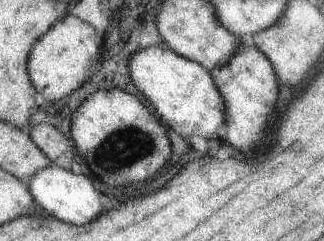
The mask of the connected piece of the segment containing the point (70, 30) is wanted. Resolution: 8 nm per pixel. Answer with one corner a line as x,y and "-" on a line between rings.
67,16
57,22
31,52
31,78
39,94
47,98
47,102
59,102
63,98
73,96
85,82
89,82
99,70
99,50
103,48
103,36
99,30
77,16

